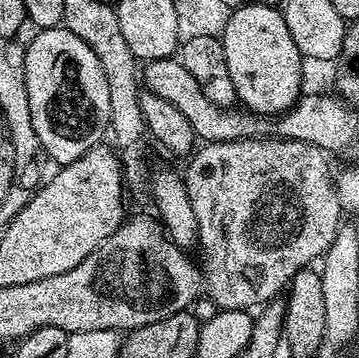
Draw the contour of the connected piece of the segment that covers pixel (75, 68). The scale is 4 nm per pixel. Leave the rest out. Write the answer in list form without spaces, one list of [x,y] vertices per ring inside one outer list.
[[[64,25],[43,27],[37,32],[31,43],[25,44],[24,85],[28,89],[28,113],[32,113],[32,129],[36,129],[39,148],[61,165],[76,161],[76,157],[84,157],[88,149],[99,146],[102,139],[107,138],[110,131],[110,98],[108,97],[108,80],[104,77],[104,69],[100,69],[100,61],[96,61],[96,53],[76,37]]]

